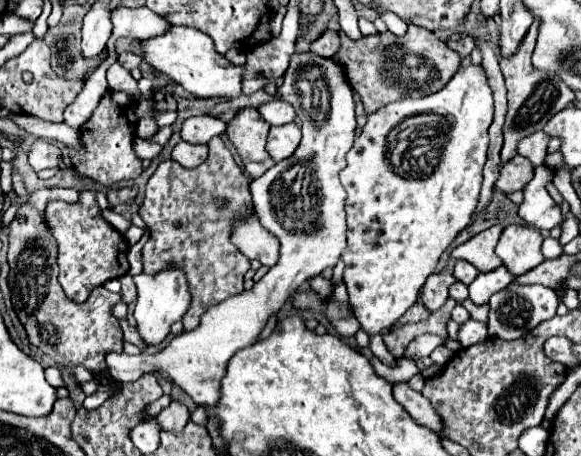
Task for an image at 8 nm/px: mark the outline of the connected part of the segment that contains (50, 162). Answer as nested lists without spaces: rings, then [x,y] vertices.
[[[38,139],[28,153],[28,161],[36,171],[42,171],[48,167],[58,167],[62,161],[62,151],[56,145]]]

